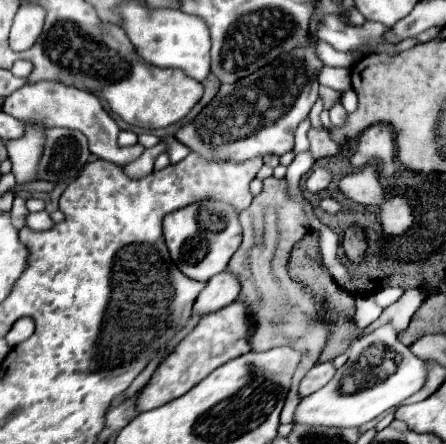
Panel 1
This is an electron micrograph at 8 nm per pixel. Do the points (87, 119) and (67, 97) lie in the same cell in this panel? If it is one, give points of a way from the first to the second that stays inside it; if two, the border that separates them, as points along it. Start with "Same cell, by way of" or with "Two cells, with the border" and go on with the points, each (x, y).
Same cell, by way of (86, 116)

